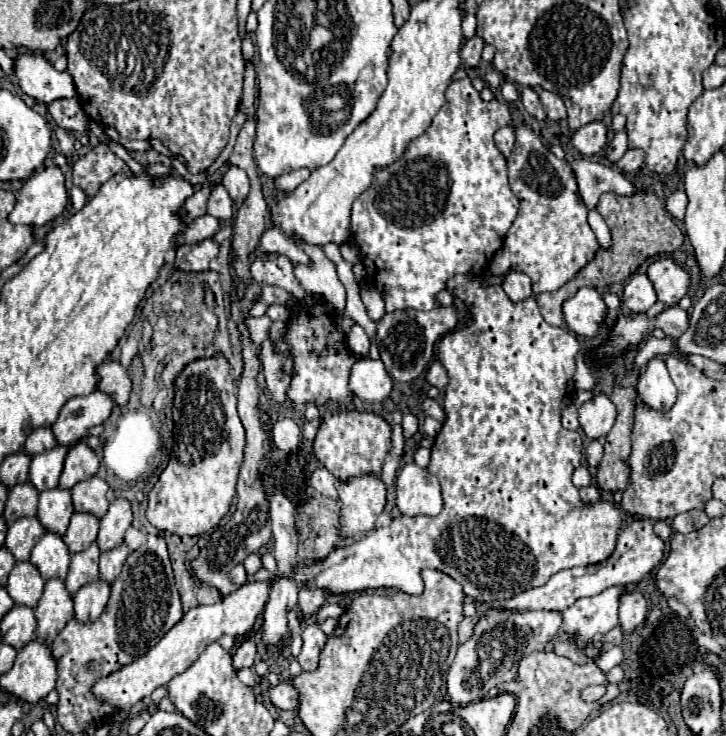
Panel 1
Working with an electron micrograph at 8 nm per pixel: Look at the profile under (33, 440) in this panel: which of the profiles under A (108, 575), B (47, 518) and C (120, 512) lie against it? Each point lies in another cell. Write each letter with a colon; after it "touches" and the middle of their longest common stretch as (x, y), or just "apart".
A: apart
B: apart
C: apart

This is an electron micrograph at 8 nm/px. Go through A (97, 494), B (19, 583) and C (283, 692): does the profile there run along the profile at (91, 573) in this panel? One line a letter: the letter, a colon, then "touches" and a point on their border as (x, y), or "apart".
A: apart
B: apart
C: apart

